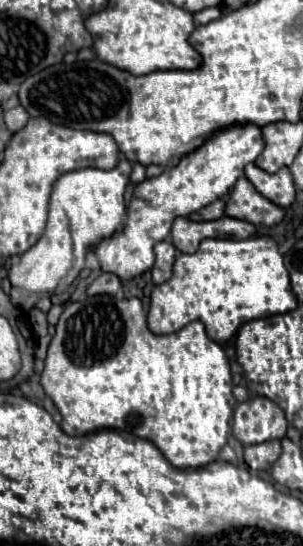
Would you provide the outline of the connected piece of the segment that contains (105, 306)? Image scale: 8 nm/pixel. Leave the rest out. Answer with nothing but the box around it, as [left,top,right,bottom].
[42,295,234,469]

